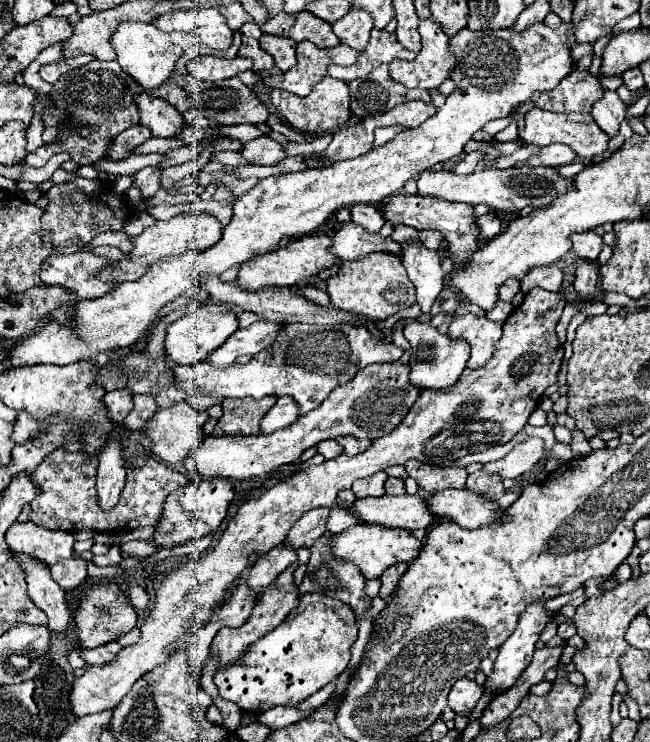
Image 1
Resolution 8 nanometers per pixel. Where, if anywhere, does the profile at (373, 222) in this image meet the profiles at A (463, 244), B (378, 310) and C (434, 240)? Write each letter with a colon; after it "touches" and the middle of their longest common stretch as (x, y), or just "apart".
A: touches (383, 216)
B: apart
C: apart

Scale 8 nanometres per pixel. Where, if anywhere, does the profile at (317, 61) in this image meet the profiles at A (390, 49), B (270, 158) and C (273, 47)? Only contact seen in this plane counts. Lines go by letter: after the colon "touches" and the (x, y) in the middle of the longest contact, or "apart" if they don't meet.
A: touches (342, 65)
B: apart
C: touches (296, 59)

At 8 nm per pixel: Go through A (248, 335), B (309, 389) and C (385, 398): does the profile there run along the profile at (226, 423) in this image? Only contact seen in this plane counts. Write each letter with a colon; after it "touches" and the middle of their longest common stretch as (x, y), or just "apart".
A: apart
B: touches (251, 396)
C: touches (234, 434)

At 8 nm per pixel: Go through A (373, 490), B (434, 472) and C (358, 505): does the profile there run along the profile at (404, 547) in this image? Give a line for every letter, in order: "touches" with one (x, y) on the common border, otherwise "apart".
A: apart
B: apart
C: touches (386, 526)

